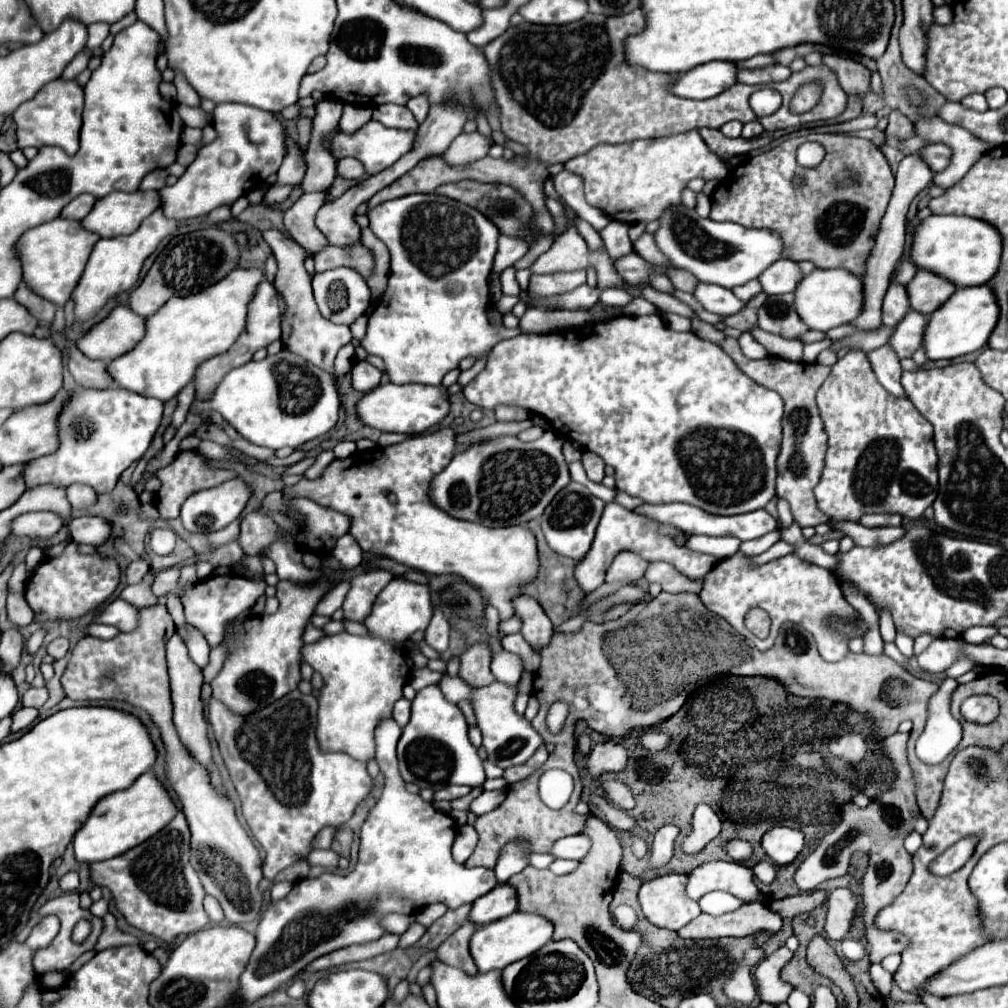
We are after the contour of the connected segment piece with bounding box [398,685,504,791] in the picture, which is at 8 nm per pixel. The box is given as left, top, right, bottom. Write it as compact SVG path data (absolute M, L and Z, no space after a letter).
M436 685L418 691L414 701L412 701L412 717L410 717L408 725L402 729L402 737L398 741L398 761L400 761L400 775L402 775L402 779L408 781L408 783L414 783L418 787L440 789L444 785L454 785L454 783L456 785L470 785L470 787L478 787L478 785L484 783L483 789L488 791L504 787L503 777L487 779L484 782L486 777L484 777L482 759L478 757L476 747L468 739L468 723L466 723L462 711L454 703L448 703L446 697L442 695L440 687L436 687Z

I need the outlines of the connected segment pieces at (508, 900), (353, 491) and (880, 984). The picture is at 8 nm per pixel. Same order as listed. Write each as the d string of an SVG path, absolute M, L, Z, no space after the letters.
M504 883L504 885L494 887L492 891L488 891L486 895L478 897L472 903L468 921L474 921L476 925L486 925L514 913L516 905L518 905L518 899L516 899L514 887L510 889L510 885Z
M442 427L438 431L410 437L402 443L388 445L384 449L378 447L372 451L366 451L366 455L354 453L346 459L334 459L320 477L316 479L300 479L294 487L284 489L288 497L310 497L318 505L338 509L340 513L346 513L352 517L350 533L356 537L360 547L364 551L376 551L382 553L398 563L404 563L406 567L418 569L422 573L432 575L460 575L468 583L478 585L490 599L490 605L494 605L500 611L500 621L506 621L514 615L514 599L522 595L522 591L538 579L540 573L540 559L538 559L538 545L532 529L528 525L514 525L514 527L484 527L480 523L460 521L438 507L434 507L428 497L428 483L434 477L434 473L440 473L448 461L456 453L456 433L450 427Z
M872 965L870 967L870 979L872 979L872 983L878 991L892 991L894 979L886 969L882 969L882 965Z

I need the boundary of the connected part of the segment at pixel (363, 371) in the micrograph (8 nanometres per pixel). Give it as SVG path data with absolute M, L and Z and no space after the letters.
M358 361L354 367L352 367L352 387L360 393L366 393L366 391L372 391L374 387L380 385L380 379L382 379L382 371L372 367L370 363L366 361Z

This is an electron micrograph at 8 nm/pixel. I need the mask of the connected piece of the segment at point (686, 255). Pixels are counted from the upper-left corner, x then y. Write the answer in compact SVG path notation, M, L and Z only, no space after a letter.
M682 203L670 205L658 221L660 227L654 233L658 249L662 249L668 261L676 267L694 273L694 277L704 283L716 283L732 289L734 285L744 285L746 281L756 279L770 263L782 257L782 241L776 233L768 229L748 229L730 221L716 223L700 217L696 209L688 209Z

